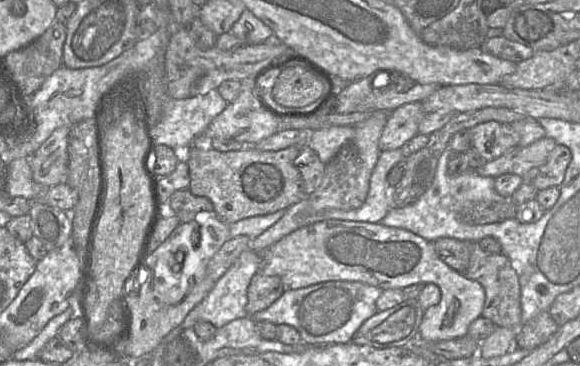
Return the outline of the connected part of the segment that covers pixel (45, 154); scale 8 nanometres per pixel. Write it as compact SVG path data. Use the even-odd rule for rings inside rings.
M68 126L55 129L30 157L33 178L37 183L53 187L67 182L70 131Z

